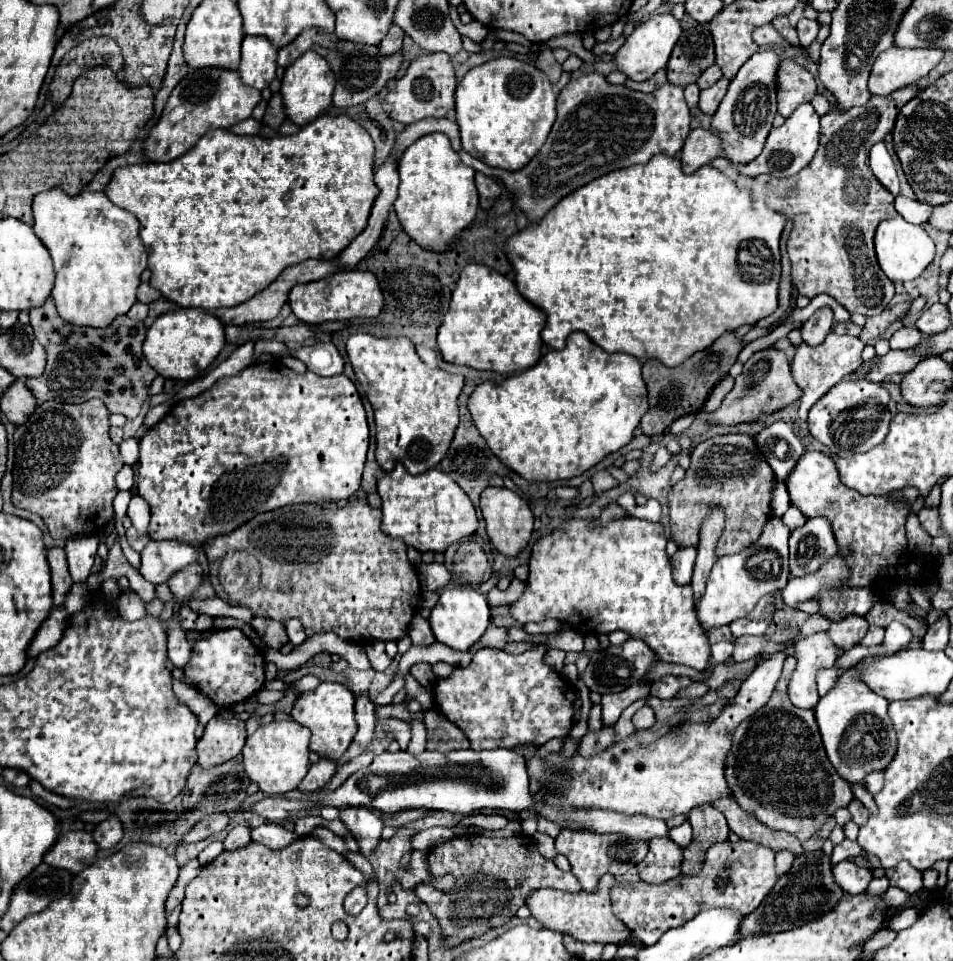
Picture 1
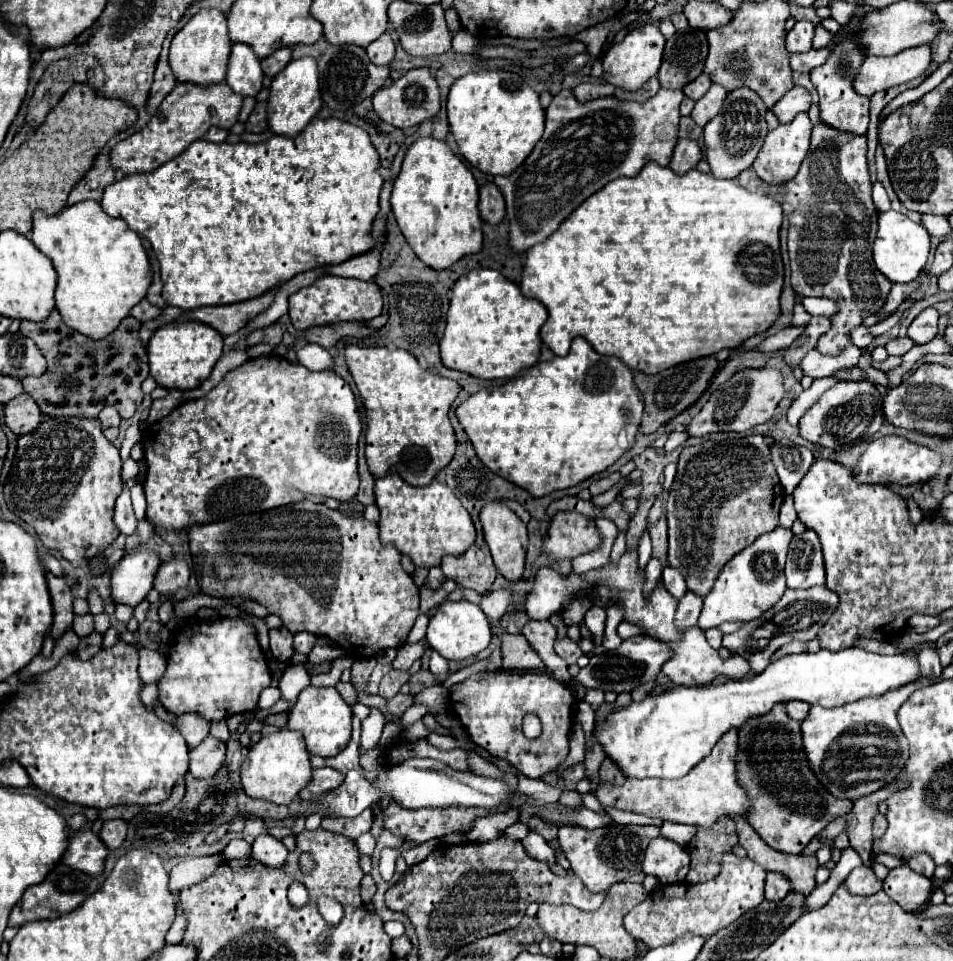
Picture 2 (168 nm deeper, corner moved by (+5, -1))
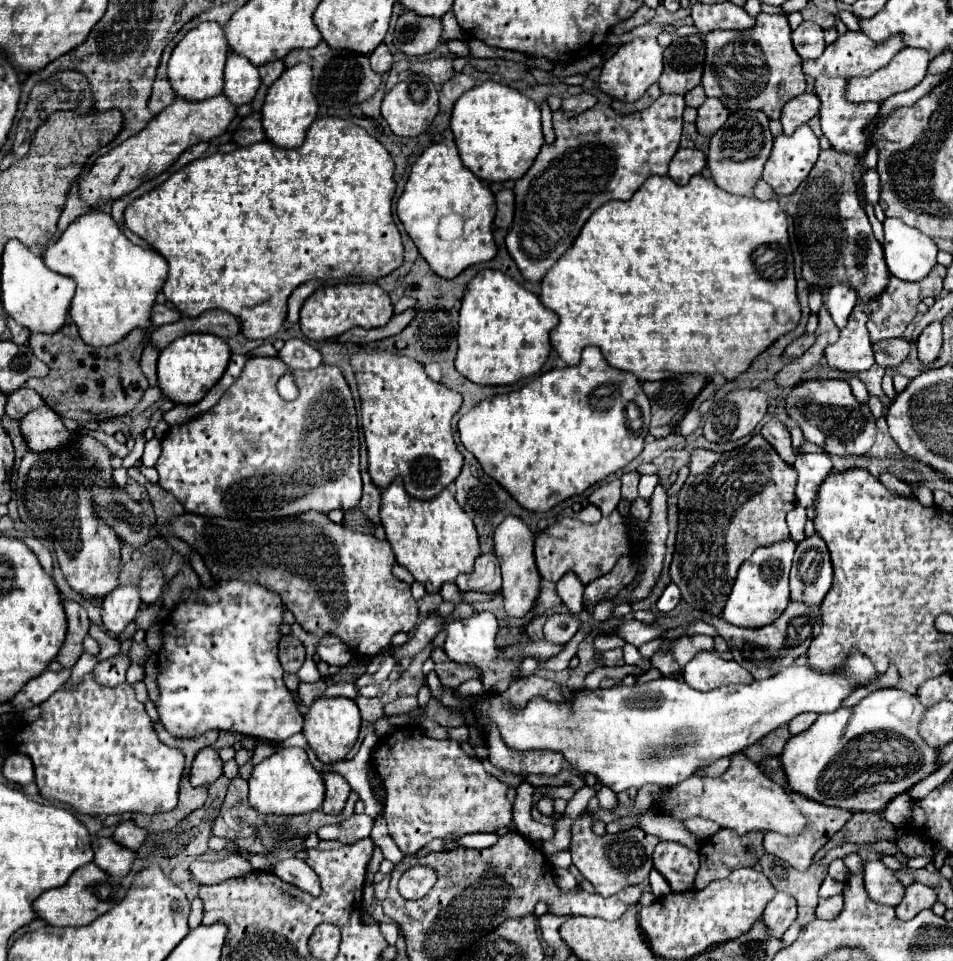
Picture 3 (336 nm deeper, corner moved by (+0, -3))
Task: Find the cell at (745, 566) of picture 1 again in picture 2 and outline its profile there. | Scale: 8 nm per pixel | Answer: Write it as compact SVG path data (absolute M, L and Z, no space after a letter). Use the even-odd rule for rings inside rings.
M778 526L776 530L762 534L752 546L744 548L732 560L728 560L720 570L712 590L704 596L704 606L702 606L698 626L702 630L708 630L724 622L736 622L736 620L746 622L762 616L768 608L772 608L786 590L784 562L786 562L790 538L792 538L792 530Z

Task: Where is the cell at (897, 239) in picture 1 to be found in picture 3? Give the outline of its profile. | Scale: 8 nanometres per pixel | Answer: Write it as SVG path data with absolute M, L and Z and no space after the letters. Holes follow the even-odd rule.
M887 218L885 228L885 262L895 278L917 282L923 280L937 264L935 242L919 230L897 218Z

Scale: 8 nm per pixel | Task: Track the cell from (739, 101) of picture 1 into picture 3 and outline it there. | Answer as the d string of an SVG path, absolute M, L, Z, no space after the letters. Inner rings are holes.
M737 110L727 118L727 122L711 136L707 166L711 170L713 182L719 184L725 192L753 196L753 188L757 186L763 164L767 162L773 146L773 136L769 132L769 118L759 110Z

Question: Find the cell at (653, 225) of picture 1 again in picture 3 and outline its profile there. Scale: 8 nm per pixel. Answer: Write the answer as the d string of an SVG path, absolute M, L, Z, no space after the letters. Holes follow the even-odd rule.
M701 174L693 176L689 180L689 184L685 184L685 186L675 184L669 176L649 176L643 182L643 186L633 194L631 200L607 202L607 204L603 204L601 210L597 210L585 222L581 234L577 236L577 240L569 248L569 252L563 258L559 258L557 264L543 278L541 302L559 316L559 324L551 332L551 344L569 366L579 364L583 348L597 346L597 348L601 348L605 360L613 368L633 372L639 380L661 380L661 378L669 378L673 374L703 374L703 376L723 374L725 380L735 380L779 336L785 336L799 324L801 306L797 300L797 282L795 282L793 268L795 268L793 254L791 254L789 236L787 236L787 216L775 200L761 202L753 196L729 194L729 192L717 188L717 184L713 180L707 180Z

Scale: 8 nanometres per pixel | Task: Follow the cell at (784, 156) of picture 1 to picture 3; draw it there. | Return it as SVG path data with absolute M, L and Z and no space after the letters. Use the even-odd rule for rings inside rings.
M807 124L799 126L793 136L777 136L769 160L765 162L763 180L775 194L793 194L809 176L819 156L819 140Z

